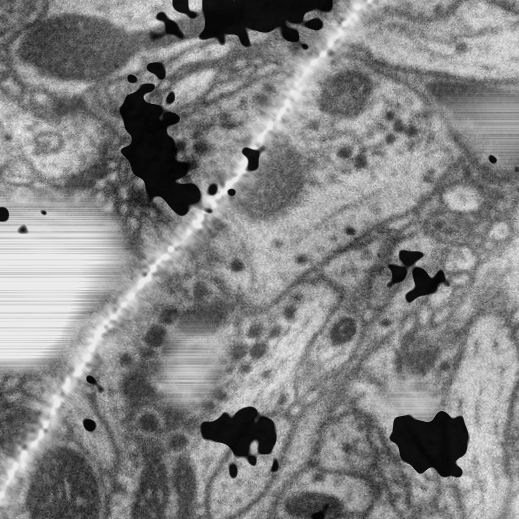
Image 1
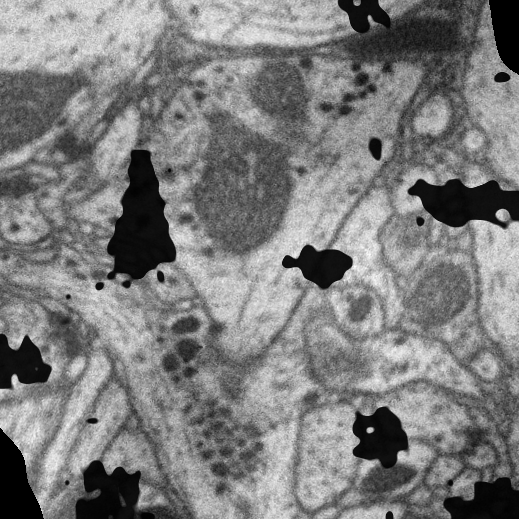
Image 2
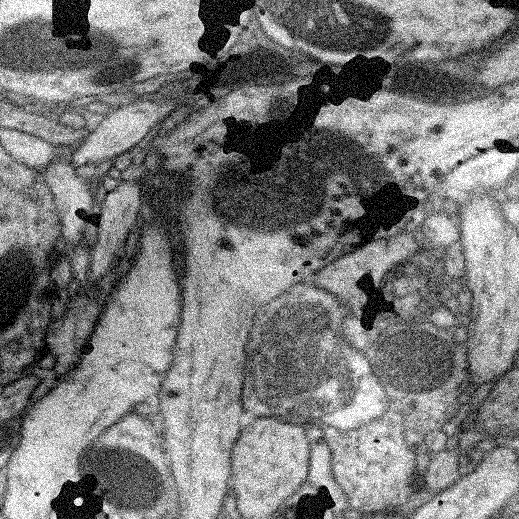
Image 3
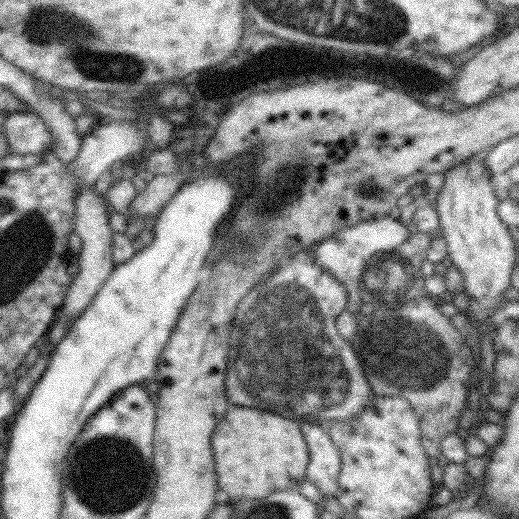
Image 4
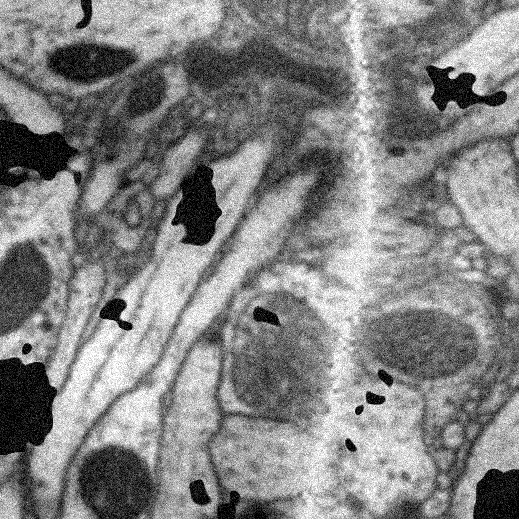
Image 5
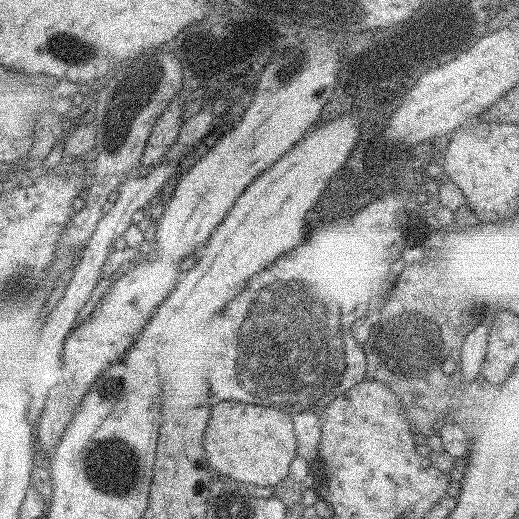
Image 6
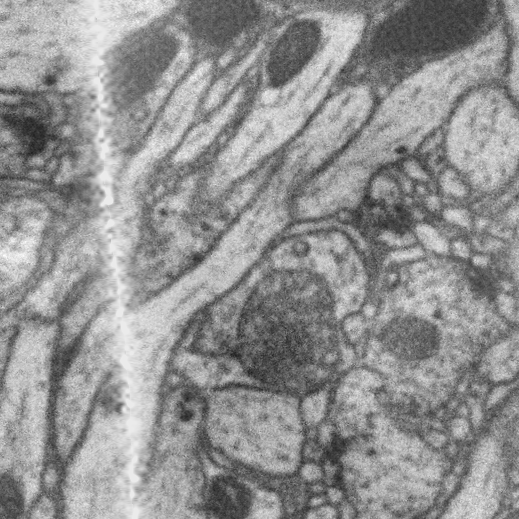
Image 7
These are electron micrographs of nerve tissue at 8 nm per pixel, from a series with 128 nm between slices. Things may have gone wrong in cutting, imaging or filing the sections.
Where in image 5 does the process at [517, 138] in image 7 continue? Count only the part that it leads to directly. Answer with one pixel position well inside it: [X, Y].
[484, 186]

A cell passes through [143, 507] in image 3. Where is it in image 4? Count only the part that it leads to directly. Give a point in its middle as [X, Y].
[108, 483]

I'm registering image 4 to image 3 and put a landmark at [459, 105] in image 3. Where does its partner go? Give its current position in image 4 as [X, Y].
[457, 109]

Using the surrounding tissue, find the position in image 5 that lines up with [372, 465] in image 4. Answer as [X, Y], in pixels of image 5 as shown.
[375, 452]

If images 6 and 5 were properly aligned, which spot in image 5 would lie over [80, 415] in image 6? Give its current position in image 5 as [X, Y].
[88, 429]

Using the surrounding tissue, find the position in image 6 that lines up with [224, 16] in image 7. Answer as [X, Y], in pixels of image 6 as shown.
[220, 30]

